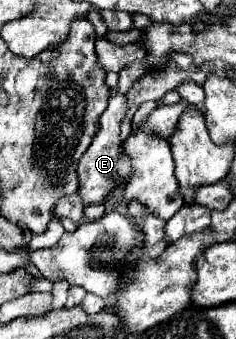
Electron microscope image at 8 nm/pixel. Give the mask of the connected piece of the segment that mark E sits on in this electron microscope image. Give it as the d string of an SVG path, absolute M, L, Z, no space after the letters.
M112 93L106 111L100 115L100 129L98 129L92 145L86 149L82 161L78 163L78 181L80 181L78 193L82 195L82 201L86 201L86 205L104 203L106 197L114 189L124 187L124 183L128 183L128 179L132 177L130 157L124 151L122 141L120 141L120 121L124 119L126 111L128 111L128 99L126 99L126 95Z

